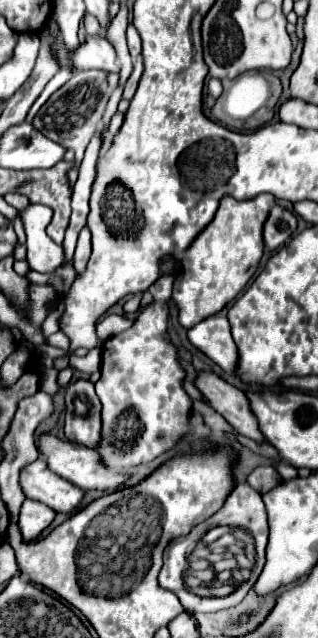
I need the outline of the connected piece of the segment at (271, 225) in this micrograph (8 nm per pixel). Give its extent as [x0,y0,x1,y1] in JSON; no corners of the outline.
[264,206,298,250]

